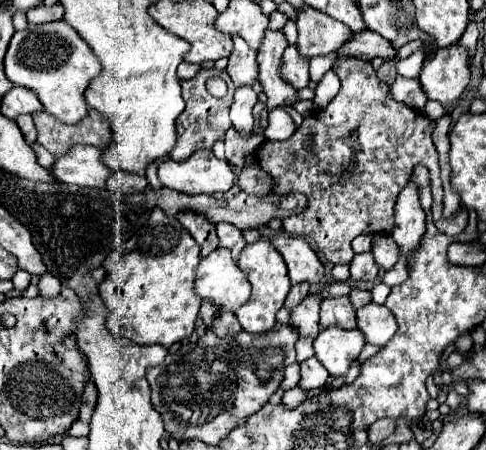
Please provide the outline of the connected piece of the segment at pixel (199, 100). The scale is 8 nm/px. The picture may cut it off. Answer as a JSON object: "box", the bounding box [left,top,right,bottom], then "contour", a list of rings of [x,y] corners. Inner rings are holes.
{"box":[171,69,235,161],"contour":[[[203,69],[193,79],[181,79],[181,89],[183,89],[183,99],[185,99],[185,111],[177,117],[177,145],[171,151],[173,161],[187,159],[187,155],[191,155],[191,151],[195,151],[199,147],[211,149],[215,141],[225,137],[227,129],[231,127],[229,107],[233,103],[233,93],[235,93],[235,85],[231,83],[231,77],[225,71],[217,71],[217,69]],[[213,75],[219,75],[227,83],[227,95],[221,99],[215,99],[205,89],[205,81]]]}

